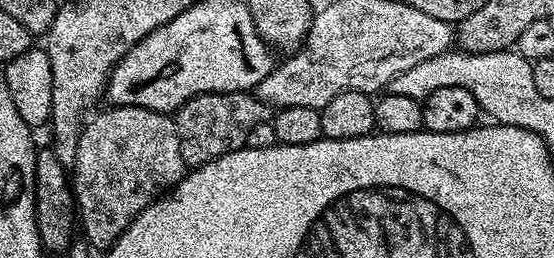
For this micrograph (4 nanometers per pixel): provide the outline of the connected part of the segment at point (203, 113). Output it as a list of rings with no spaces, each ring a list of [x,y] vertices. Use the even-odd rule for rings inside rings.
[[[210,91],[185,101],[174,112],[177,137],[181,141],[181,157],[188,168],[198,169],[207,163],[246,148],[246,138],[255,125],[272,118],[273,111],[253,93],[245,91]]]

